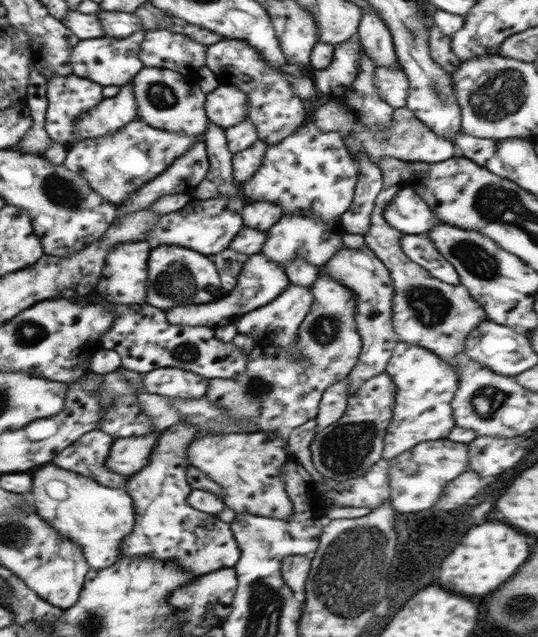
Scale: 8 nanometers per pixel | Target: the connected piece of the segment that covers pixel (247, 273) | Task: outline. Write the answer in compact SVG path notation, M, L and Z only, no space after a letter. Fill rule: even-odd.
M263 253L252 254L248 261L244 262L242 275L239 275L238 287L234 287L234 291L230 291L230 295L226 295L224 299L216 301L216 307L210 307L210 303L206 305L179 305L170 310L165 311L168 323L172 325L200 325L212 328L222 327L228 323L236 323L242 316L250 311L268 305L276 299L291 283L284 271L284 265L278 265L267 259Z

